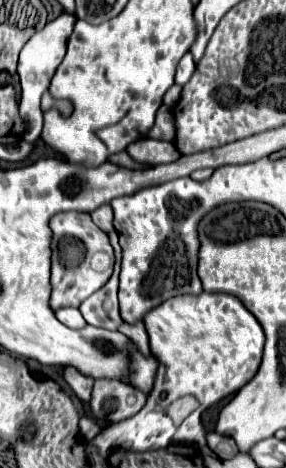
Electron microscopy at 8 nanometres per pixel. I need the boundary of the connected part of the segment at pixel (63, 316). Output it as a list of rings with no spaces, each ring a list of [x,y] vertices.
[[[73,307],[57,309],[57,311],[55,311],[55,315],[57,315],[57,319],[59,319],[63,325],[67,325],[69,329],[83,329],[83,327],[87,325],[87,323],[85,323],[85,319],[81,317],[79,309],[73,309]]]

